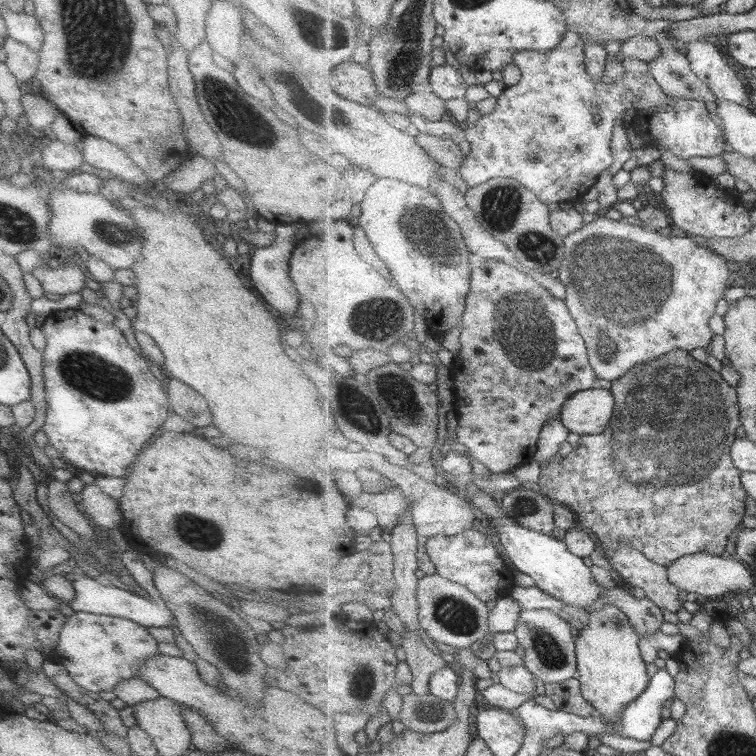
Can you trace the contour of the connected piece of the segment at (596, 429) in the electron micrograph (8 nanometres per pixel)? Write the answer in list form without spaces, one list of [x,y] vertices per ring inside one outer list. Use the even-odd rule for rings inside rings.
[[[593,388],[576,393],[563,406],[560,419],[572,433],[602,435],[615,412],[612,391]]]

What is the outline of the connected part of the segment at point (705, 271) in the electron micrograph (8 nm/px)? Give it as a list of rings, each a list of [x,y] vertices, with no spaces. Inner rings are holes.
[[[595,216],[581,230],[566,236],[565,242],[566,257],[558,278],[567,287],[565,302],[586,341],[590,364],[598,379],[613,382],[635,366],[653,362],[677,349],[688,352],[696,348],[706,350],[709,366],[721,372],[724,366],[711,352],[715,334],[710,320],[717,315],[718,302],[730,287],[727,282],[735,268],[732,262],[691,236],[675,231],[649,230],[622,219],[612,220],[603,216]],[[577,288],[585,288],[587,292],[593,292],[593,296],[579,296],[575,294]]]

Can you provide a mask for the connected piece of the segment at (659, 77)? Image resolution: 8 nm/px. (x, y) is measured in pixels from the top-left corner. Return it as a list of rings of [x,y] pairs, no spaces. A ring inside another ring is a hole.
[[[659,32],[654,37],[663,52],[649,63],[650,73],[667,93],[667,97],[717,103],[718,96],[693,72],[688,56],[673,47],[667,33]]]

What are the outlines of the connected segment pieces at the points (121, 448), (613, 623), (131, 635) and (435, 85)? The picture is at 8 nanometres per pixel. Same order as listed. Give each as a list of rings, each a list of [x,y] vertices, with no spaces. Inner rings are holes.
[[[79,308],[51,312],[39,329],[46,340],[42,351],[42,375],[47,410],[41,427],[45,438],[79,472],[121,477],[142,447],[159,433],[170,413],[158,369],[126,342],[116,322],[106,324],[94,320]]]
[[[606,605],[602,610],[589,615],[590,623],[579,632],[576,639],[578,654],[578,674],[581,681],[581,692],[589,703],[601,711],[601,717],[615,725],[631,705],[649,686],[647,662],[639,648],[639,633],[631,625],[630,618],[616,605]]]
[[[73,611],[71,616],[66,618],[58,632],[58,641],[55,644],[55,658],[61,666],[65,667],[67,673],[77,686],[81,686],[89,692],[103,690],[111,691],[115,684],[123,680],[135,677],[137,668],[147,660],[157,656],[157,641],[151,637],[144,626],[141,626],[125,618],[115,618],[103,614],[89,614],[81,611]]]
[[[449,64],[433,66],[428,90],[433,91],[443,100],[465,98],[469,87],[455,66]]]

